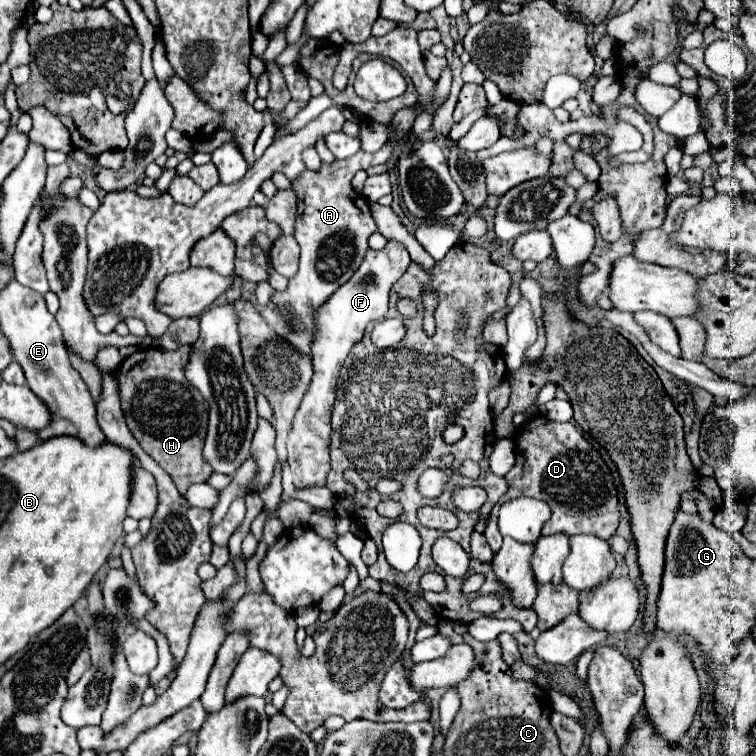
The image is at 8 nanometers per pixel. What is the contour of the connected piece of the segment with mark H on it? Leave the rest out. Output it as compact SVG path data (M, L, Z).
M182 345L176 351L144 347L126 357L114 371L118 385L122 385L120 401L130 433L140 447L166 473L170 473L182 495L192 483L204 483L212 473L202 459L202 447L208 429L208 403L184 377L188 355L188 345Z

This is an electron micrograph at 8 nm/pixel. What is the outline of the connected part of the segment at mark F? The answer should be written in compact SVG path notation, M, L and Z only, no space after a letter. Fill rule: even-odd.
M388 241L382 251L368 249L362 265L352 275L348 283L344 283L330 299L324 309L316 311L318 333L312 349L314 377L308 393L302 399L302 405L296 411L290 435L288 435L288 465L294 475L296 487L312 487L326 485L326 477L330 471L330 413L336 399L336 381L342 369L344 359L348 357L352 345L364 337L364 329L370 323L380 321L388 311L388 291L400 279L410 263L410 255L406 247L398 241Z

